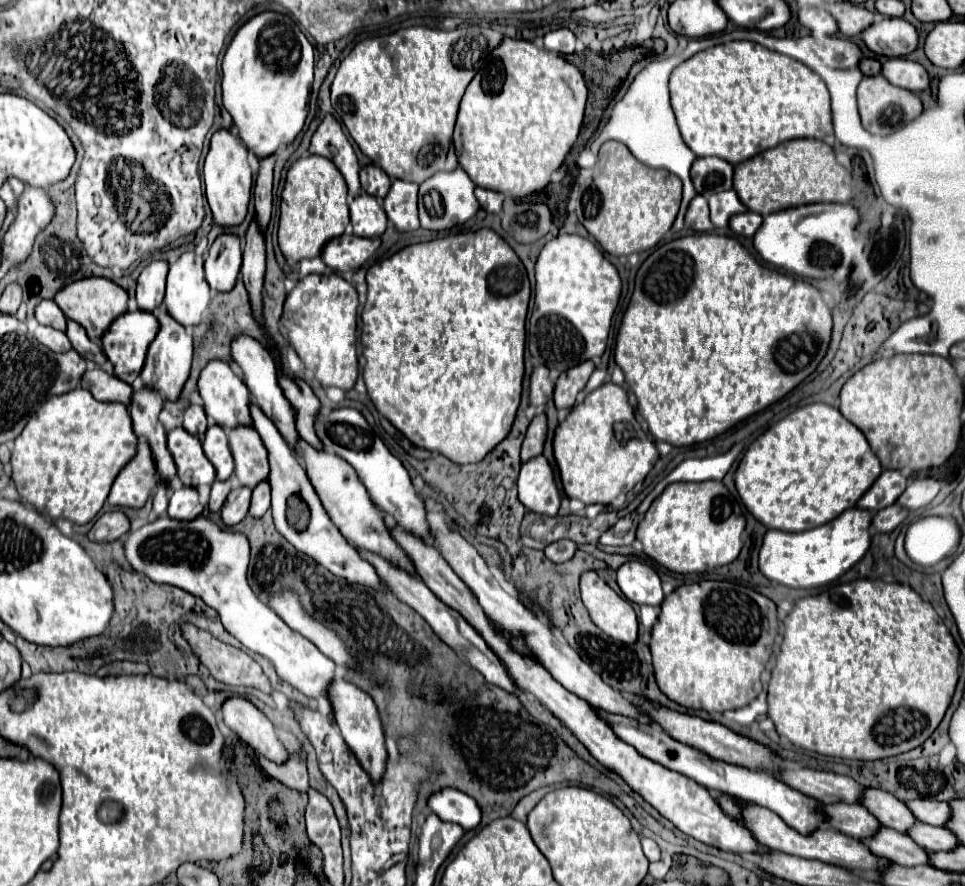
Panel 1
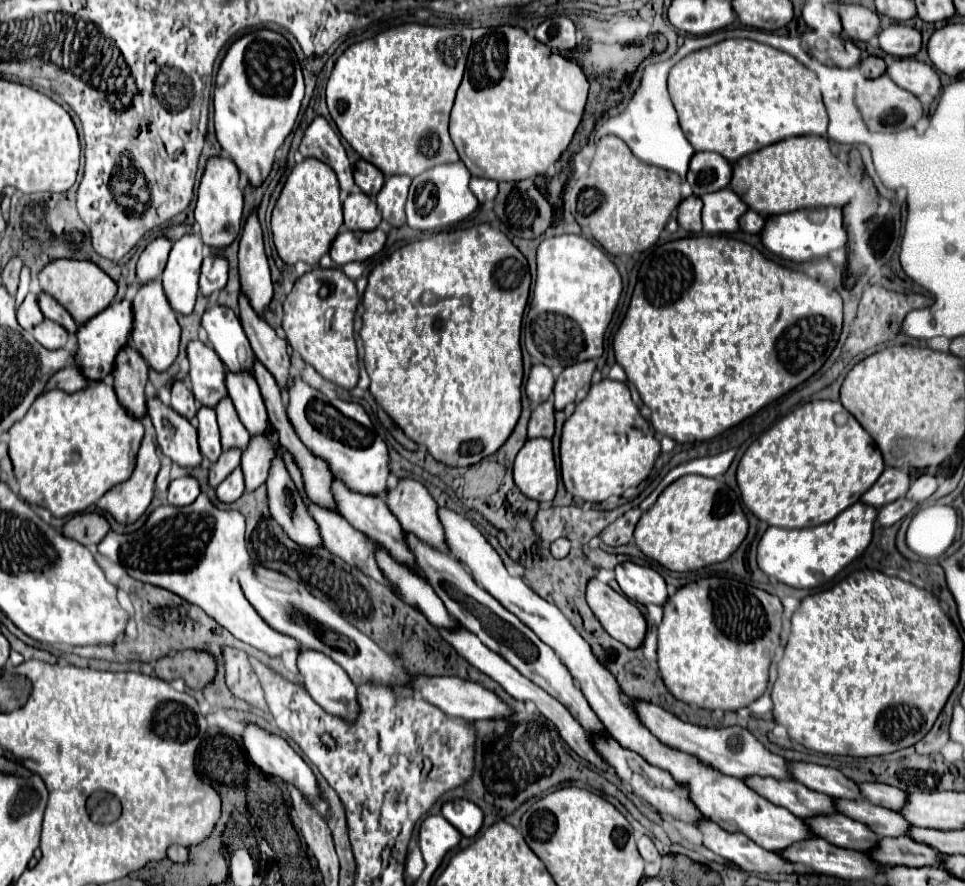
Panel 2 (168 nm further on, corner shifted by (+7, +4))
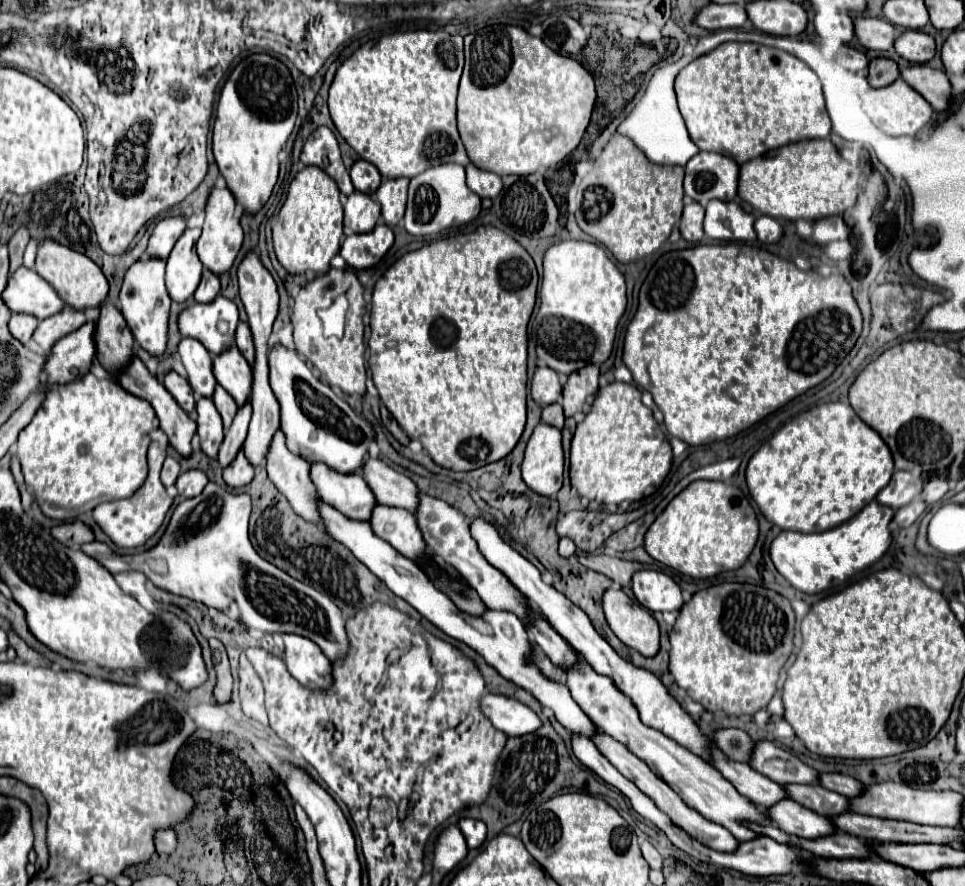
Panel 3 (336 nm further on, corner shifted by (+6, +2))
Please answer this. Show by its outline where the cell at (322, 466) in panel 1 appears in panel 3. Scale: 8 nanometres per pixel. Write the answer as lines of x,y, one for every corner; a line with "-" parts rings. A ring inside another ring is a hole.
238,322
236,328
236,346
240,348
242,356
252,364
254,362
254,344
252,344
252,334
246,322

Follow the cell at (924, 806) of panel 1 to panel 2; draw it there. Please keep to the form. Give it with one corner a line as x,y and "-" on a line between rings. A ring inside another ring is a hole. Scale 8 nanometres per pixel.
865,782
865,784
861,784
861,794
871,804
877,804
877,806
883,806
883,808
889,808
895,812
899,812
905,806
905,792
895,786
889,786
889,784

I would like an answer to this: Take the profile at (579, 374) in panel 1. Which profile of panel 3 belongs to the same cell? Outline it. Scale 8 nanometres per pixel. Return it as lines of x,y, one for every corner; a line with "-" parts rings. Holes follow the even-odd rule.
586,366
568,376
568,382
564,386
564,400
562,400
566,416
574,416
576,412
582,412
586,398
598,392
598,376
600,376
598,366

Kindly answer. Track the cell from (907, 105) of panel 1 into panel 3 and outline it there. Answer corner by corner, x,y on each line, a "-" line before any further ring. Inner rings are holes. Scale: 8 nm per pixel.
898,78
892,86
870,90
864,96
864,110
868,112
870,120
890,136
916,136
916,132
922,126
926,126
928,120
932,118
930,104
916,90
912,90
902,78

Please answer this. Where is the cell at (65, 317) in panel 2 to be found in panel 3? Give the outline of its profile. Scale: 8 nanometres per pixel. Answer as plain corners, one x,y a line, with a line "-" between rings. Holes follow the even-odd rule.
20,266
8,276
2,300
12,314
30,314
38,320
60,312
64,306
54,288
50,288
44,278
26,266

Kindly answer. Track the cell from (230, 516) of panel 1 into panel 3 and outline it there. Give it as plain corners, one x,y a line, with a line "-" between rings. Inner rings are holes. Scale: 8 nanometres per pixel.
238,450
234,462
230,462
230,466
226,466
226,470
224,470
224,480
228,486
240,488
240,486
246,486
252,478
254,478
254,466
250,466
250,462
244,458
242,450

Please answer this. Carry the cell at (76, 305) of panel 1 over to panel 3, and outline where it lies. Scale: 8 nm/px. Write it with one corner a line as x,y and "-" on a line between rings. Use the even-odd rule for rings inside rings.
52,240
40,242
34,270
56,290
56,294
64,300
64,304
68,304
76,310
84,310
90,306
98,308
104,302
104,298
108,296
108,282
106,282
102,270
88,256
84,256
68,246
62,246
58,242
52,242

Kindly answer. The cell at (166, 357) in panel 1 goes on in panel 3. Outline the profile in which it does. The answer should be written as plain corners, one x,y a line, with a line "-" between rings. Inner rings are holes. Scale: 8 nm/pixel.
140,258
136,260
124,274
124,284
120,290
120,310
124,320
128,322
134,340
148,350
150,354
160,356
166,350
168,338
168,312
170,312
170,296
164,286
164,266
166,262
160,258

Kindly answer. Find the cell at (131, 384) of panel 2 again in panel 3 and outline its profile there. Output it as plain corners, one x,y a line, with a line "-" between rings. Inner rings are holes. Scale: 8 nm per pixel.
112,304
100,306
94,338
96,338
96,350
98,350
96,358
100,360
104,370
112,376
120,372
134,356
132,352
134,338
130,334
130,328
126,326
122,312

